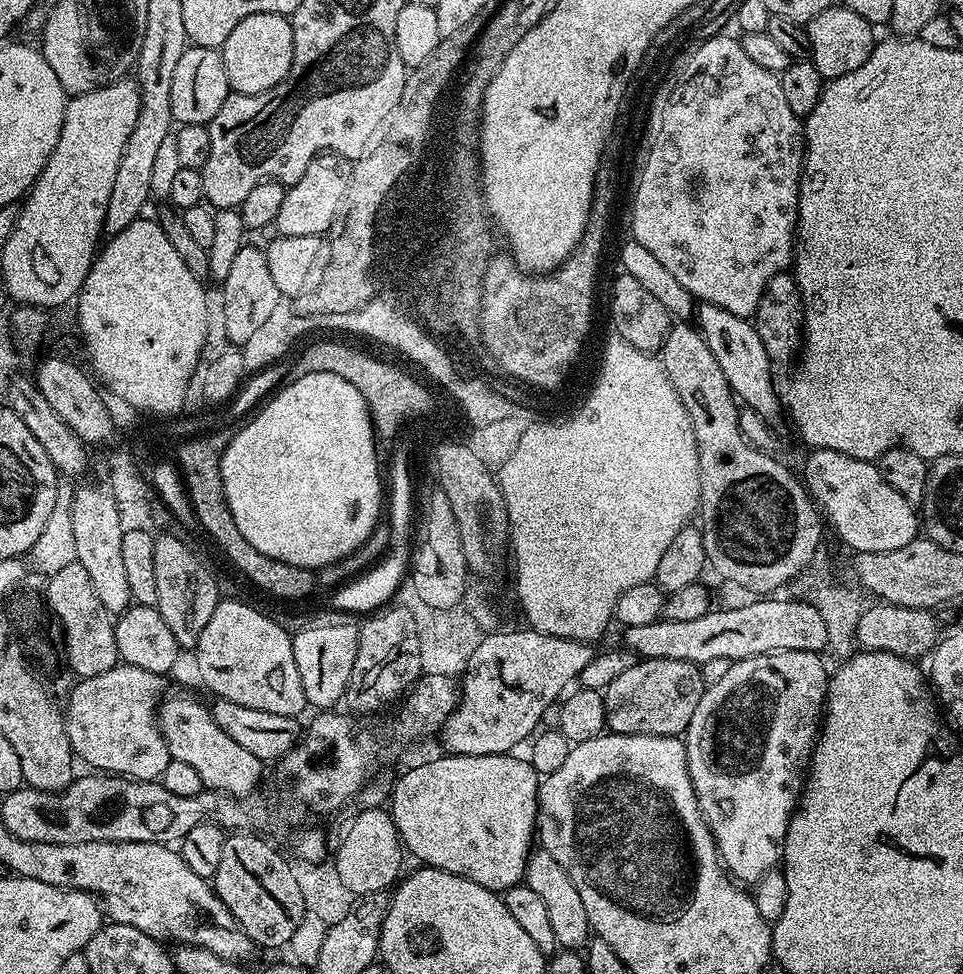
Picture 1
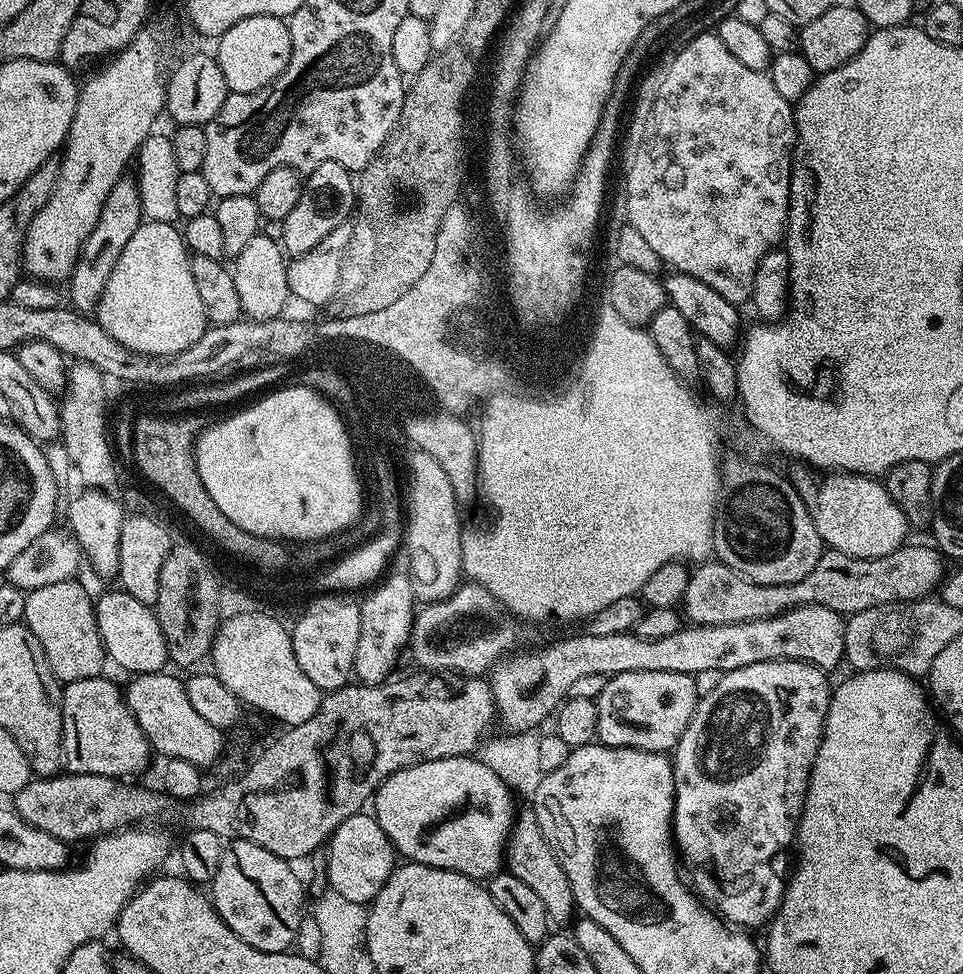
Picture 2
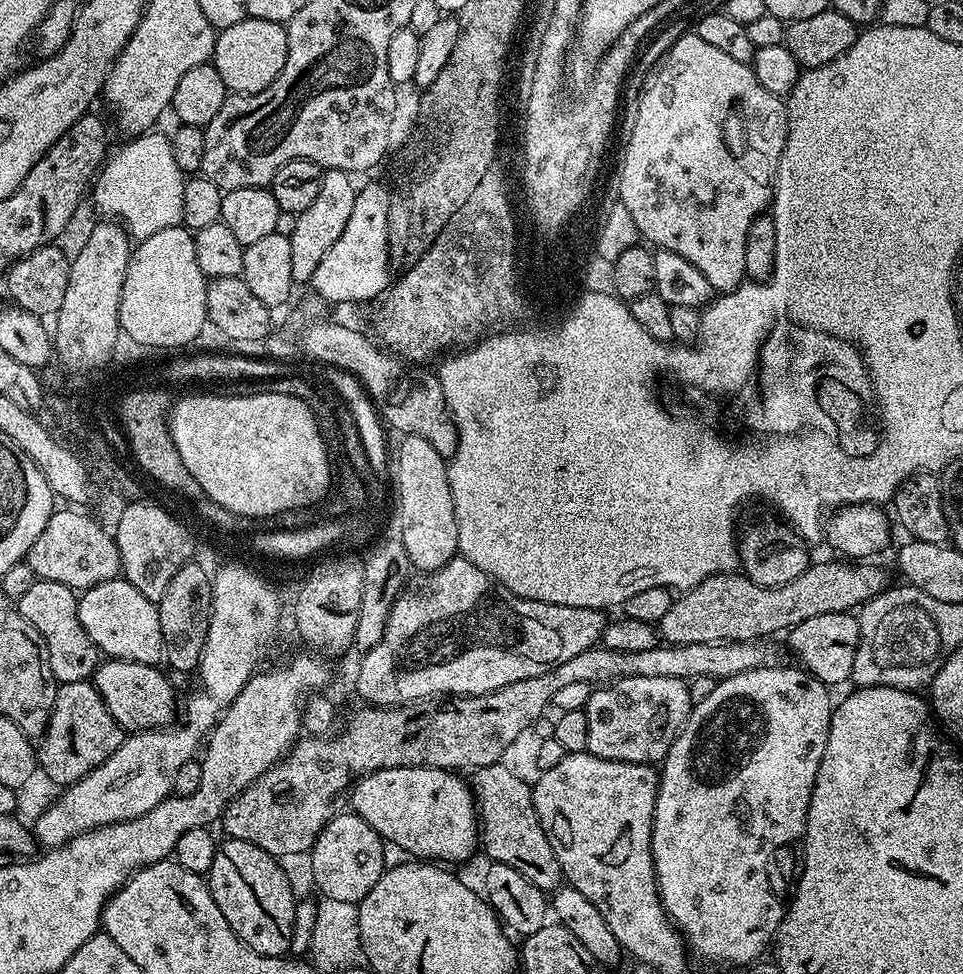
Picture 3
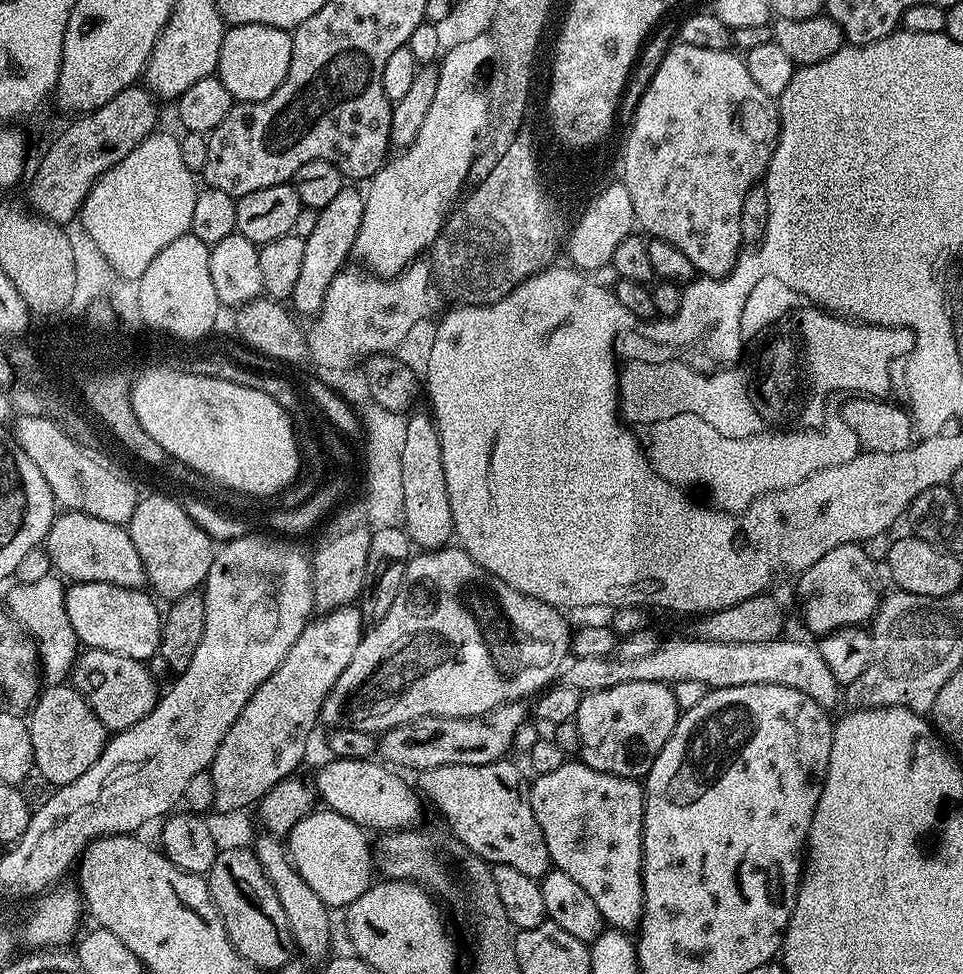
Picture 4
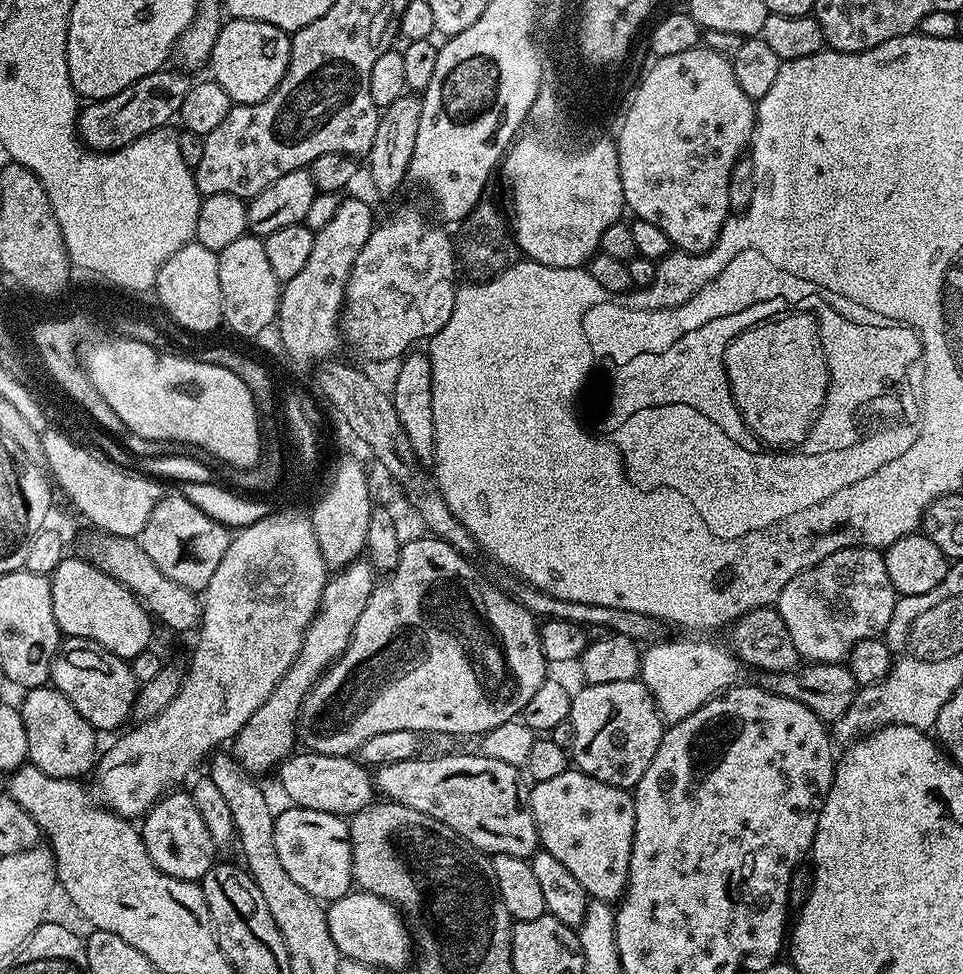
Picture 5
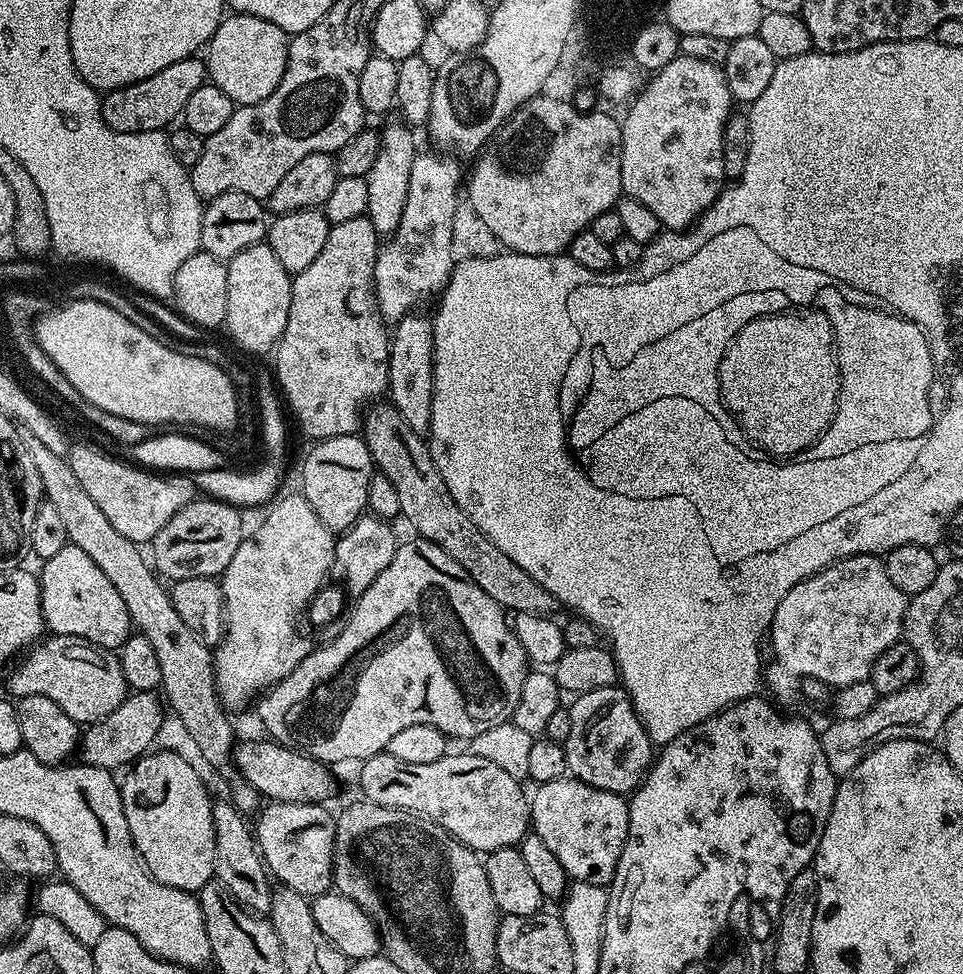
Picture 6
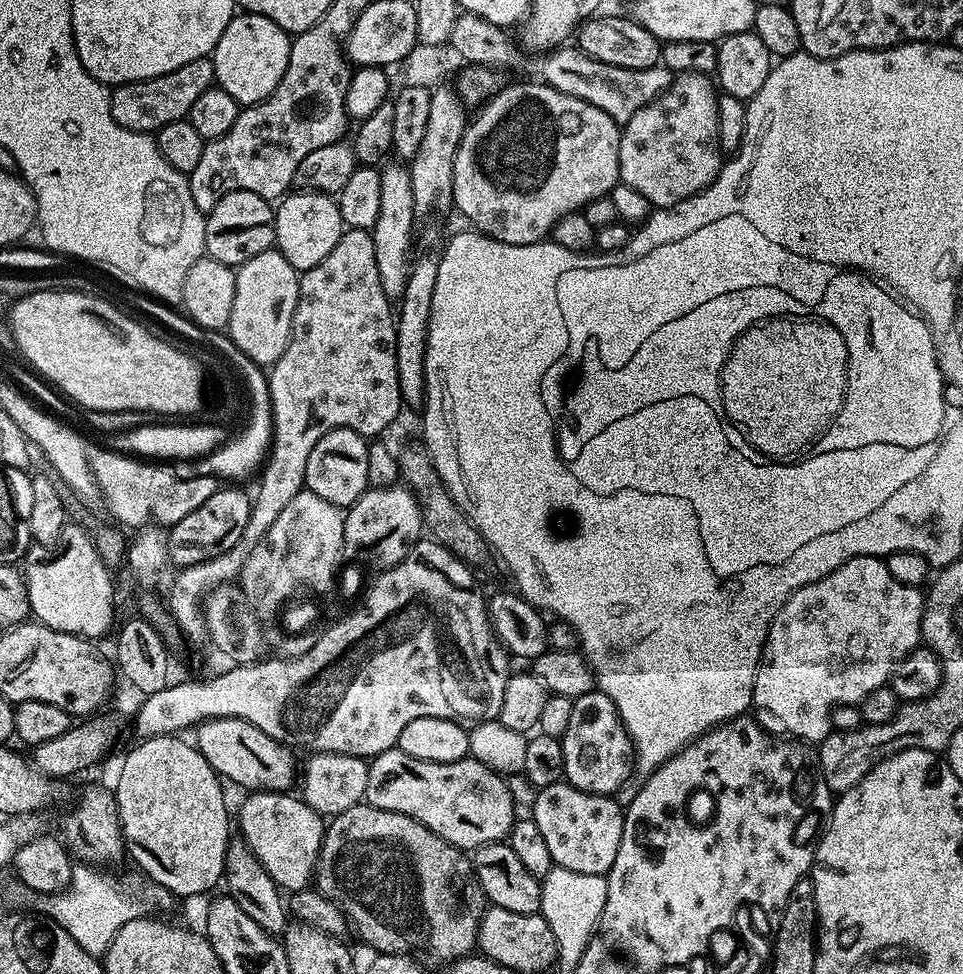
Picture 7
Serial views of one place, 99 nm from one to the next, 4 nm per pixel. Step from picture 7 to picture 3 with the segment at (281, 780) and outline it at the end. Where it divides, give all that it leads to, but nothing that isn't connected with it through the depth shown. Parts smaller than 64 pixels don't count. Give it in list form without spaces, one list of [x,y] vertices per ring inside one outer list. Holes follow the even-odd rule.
[[[387,768],[386,770],[378,770],[371,772],[369,776],[361,776],[350,789],[350,808],[351,811],[362,817],[365,822],[372,827],[380,836],[380,839],[389,845],[397,844],[404,852],[409,852],[409,857],[419,858],[424,862],[448,862],[444,860],[468,860],[475,852],[478,852],[478,845],[482,840],[482,828],[478,823],[478,809],[476,806],[476,798],[472,795],[472,789],[469,781],[464,780],[459,771],[449,770],[446,768]]]

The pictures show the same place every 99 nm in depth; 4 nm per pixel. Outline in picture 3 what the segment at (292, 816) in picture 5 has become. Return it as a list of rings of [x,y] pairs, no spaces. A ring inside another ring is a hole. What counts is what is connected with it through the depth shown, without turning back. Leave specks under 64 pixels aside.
[[[355,814],[335,816],[318,834],[312,847],[311,883],[320,887],[325,901],[337,900],[343,904],[359,905],[360,900],[366,898],[370,890],[374,890],[374,882],[378,882],[386,870],[384,848],[385,841],[362,817]]]

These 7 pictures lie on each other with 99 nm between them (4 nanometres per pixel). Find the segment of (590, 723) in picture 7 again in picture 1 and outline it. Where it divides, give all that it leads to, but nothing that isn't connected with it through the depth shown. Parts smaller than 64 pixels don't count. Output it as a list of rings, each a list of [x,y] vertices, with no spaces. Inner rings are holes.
[[[643,658],[637,659],[629,668],[622,670],[622,674],[618,674],[618,678],[614,678],[614,682],[610,682],[608,688],[603,689],[604,705],[608,711],[608,723],[607,727],[611,731],[618,734],[646,734],[647,736],[680,736],[687,733],[690,726],[690,718],[694,718],[694,710],[698,710],[698,702],[702,698],[706,687],[706,679],[702,673],[701,665],[691,664],[690,662],[682,662],[681,660],[675,660],[674,658],[654,658],[653,660],[645,660]]]

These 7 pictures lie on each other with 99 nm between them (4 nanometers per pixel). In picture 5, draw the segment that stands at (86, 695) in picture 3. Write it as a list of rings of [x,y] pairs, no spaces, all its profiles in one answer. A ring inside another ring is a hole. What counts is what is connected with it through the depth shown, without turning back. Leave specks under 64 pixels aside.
[[[51,686],[29,688],[23,696],[24,701],[19,701],[18,707],[26,725],[28,759],[32,765],[42,770],[42,774],[67,780],[83,777],[83,772],[91,773],[98,760],[98,732],[78,714],[78,710],[74,710],[74,702]]]

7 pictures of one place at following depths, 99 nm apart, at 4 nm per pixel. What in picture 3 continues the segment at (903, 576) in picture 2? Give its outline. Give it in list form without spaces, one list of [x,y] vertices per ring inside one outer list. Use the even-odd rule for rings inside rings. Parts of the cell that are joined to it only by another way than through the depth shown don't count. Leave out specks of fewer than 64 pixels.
[[[840,558],[834,559],[836,560],[828,560],[825,564],[813,563],[798,578],[794,578],[794,582],[786,582],[786,586],[777,588],[758,586],[747,576],[735,571],[719,572],[717,576],[704,579],[698,586],[687,589],[673,601],[658,625],[659,637],[667,645],[723,644],[724,641],[760,642],[765,639],[763,636],[772,636],[775,632],[787,633],[794,626],[798,626],[798,622],[814,618],[814,614],[852,612],[884,591],[884,572],[878,565],[872,564],[876,562],[845,562]]]

